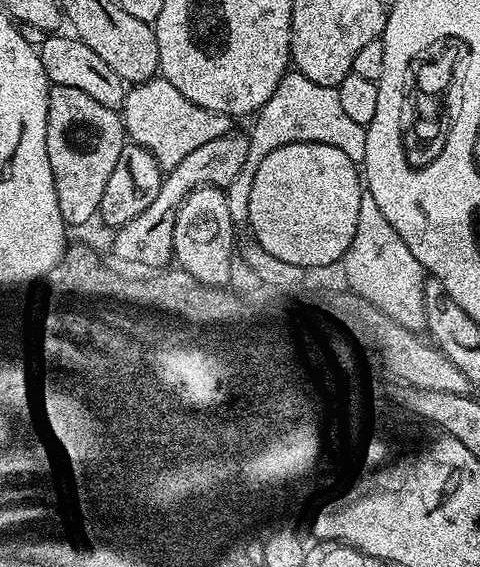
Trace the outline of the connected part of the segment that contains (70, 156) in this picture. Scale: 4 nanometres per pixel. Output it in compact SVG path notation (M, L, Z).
M53 85L49 89L46 112L46 152L50 156L58 208L69 227L84 226L91 218L97 217L102 192L106 192L106 180L110 180L110 172L114 172L114 164L118 164L118 156L124 145L126 145L126 131L121 115L116 110L98 104L94 96L86 96L86 92L73 86Z

